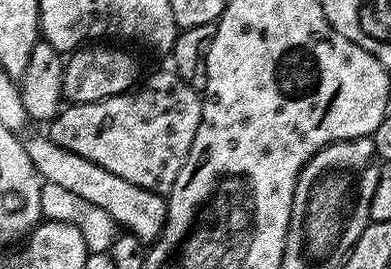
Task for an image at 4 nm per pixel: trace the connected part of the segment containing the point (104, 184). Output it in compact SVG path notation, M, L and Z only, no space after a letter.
M35 134L32 138L24 137L22 143L25 152L29 152L29 160L33 160L33 168L43 182L58 184L60 188L89 200L89 204L97 204L97 208L109 212L116 227L137 236L145 244L154 242L163 231L167 219L167 200L164 195L149 188L141 188L137 184L129 184L129 180L121 180L121 176L113 176L109 168L101 168L101 164L85 160L85 156L77 156L75 152L61 148L49 136L43 135L42 138Z

